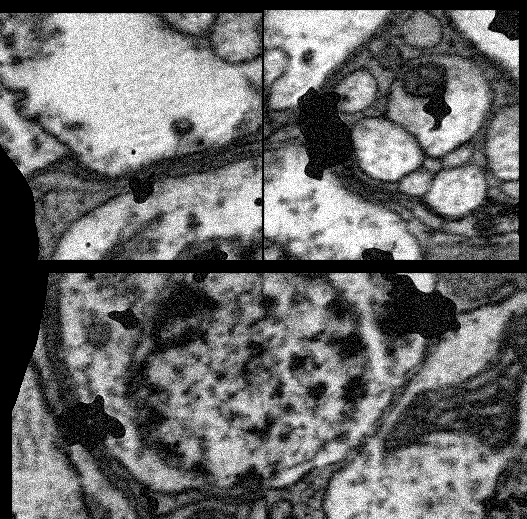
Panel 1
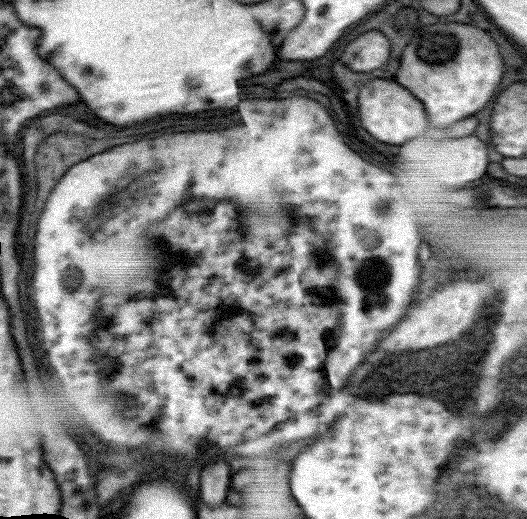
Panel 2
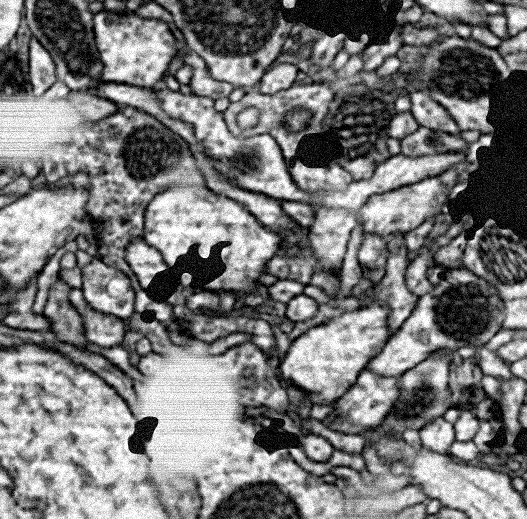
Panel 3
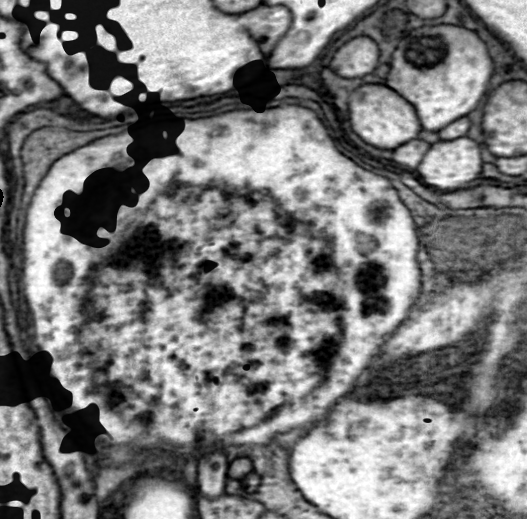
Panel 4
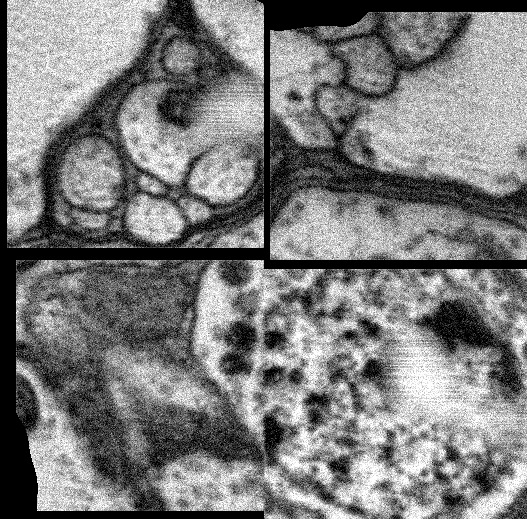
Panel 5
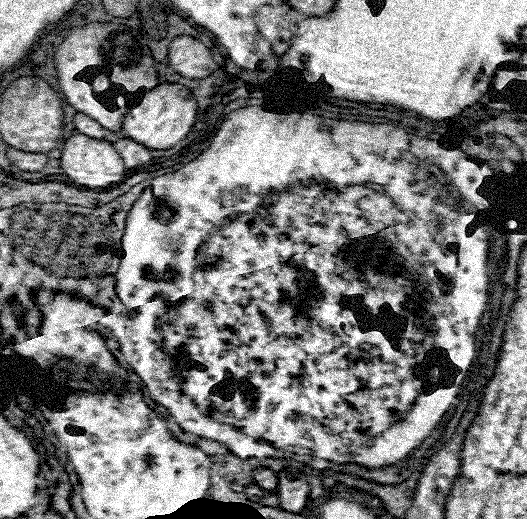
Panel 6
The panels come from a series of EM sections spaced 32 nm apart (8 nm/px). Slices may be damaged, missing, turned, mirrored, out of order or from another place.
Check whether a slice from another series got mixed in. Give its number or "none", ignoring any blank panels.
3

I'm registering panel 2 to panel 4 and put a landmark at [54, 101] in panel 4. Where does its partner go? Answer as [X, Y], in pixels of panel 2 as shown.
[71, 108]

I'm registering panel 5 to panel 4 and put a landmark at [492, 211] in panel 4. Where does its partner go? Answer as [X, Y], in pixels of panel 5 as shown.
[121, 268]

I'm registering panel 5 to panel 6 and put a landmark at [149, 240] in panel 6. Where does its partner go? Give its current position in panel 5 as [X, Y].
[221, 302]

